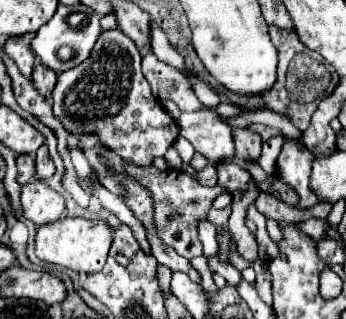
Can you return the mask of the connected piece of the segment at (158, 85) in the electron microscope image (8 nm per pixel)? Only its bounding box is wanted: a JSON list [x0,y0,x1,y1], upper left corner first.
[142,51,202,113]

